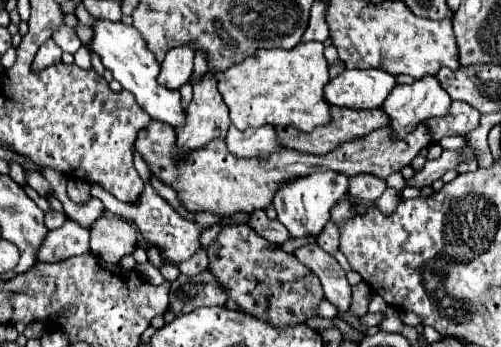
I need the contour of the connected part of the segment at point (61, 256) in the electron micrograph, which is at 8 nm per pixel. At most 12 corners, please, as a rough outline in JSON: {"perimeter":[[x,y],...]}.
{"perimeter":[[73,220],[45,236],[37,262],[89,252],[89,228]]}

